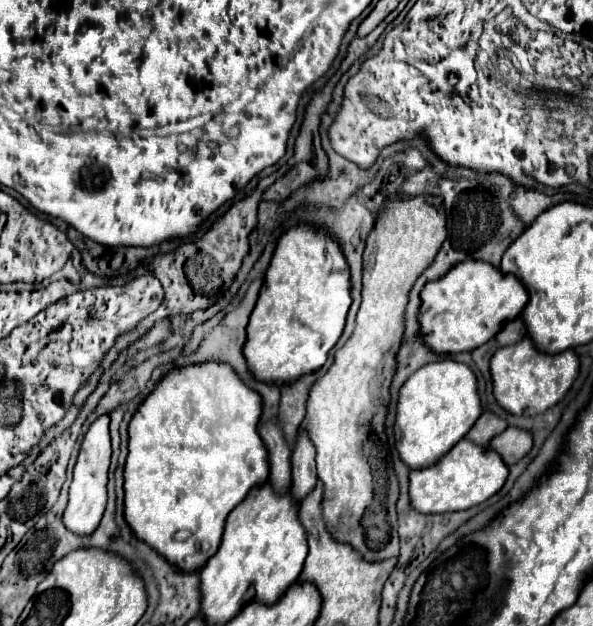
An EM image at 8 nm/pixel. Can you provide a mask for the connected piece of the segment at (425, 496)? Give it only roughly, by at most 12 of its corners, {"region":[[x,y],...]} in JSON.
{"region":[[460,440],[410,472],[422,514],[468,510],[494,496],[508,466]]}

